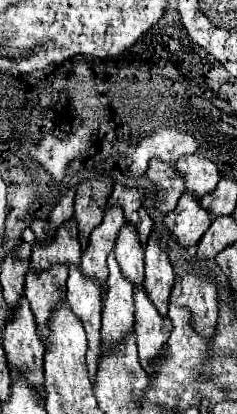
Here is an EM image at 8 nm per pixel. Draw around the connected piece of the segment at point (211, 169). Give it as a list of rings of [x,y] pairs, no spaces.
[[[199,154],[181,156],[181,160],[175,162],[175,168],[185,176],[185,186],[197,196],[205,196],[207,192],[211,192],[221,178],[217,164]]]

